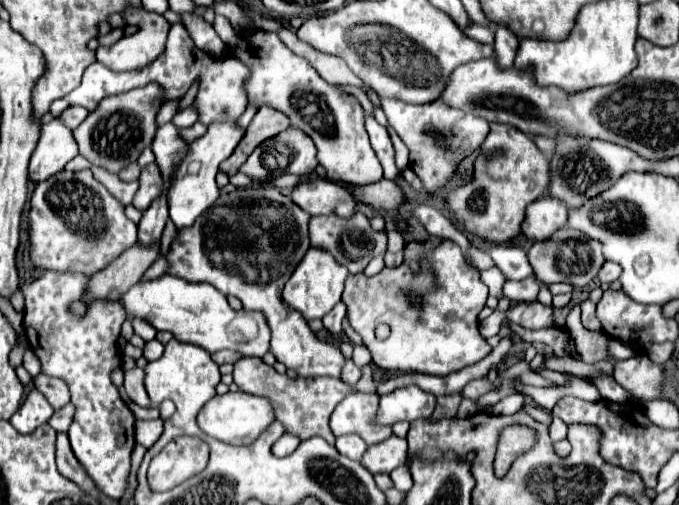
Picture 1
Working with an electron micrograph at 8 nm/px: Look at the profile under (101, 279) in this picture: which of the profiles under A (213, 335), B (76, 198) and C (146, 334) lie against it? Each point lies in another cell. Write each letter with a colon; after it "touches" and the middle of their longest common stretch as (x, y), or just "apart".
A: touches (127, 290)
B: touches (113, 260)
C: apart

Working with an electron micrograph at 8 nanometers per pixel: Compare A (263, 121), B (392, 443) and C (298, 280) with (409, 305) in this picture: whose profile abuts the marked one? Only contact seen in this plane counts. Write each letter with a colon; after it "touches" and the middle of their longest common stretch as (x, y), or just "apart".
A: apart
B: apart
C: touches (343, 288)

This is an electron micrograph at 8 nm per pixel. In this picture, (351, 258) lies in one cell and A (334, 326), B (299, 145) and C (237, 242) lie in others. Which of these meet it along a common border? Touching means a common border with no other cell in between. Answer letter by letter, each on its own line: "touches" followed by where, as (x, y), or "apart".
A: apart
B: apart
C: touches (308, 232)

